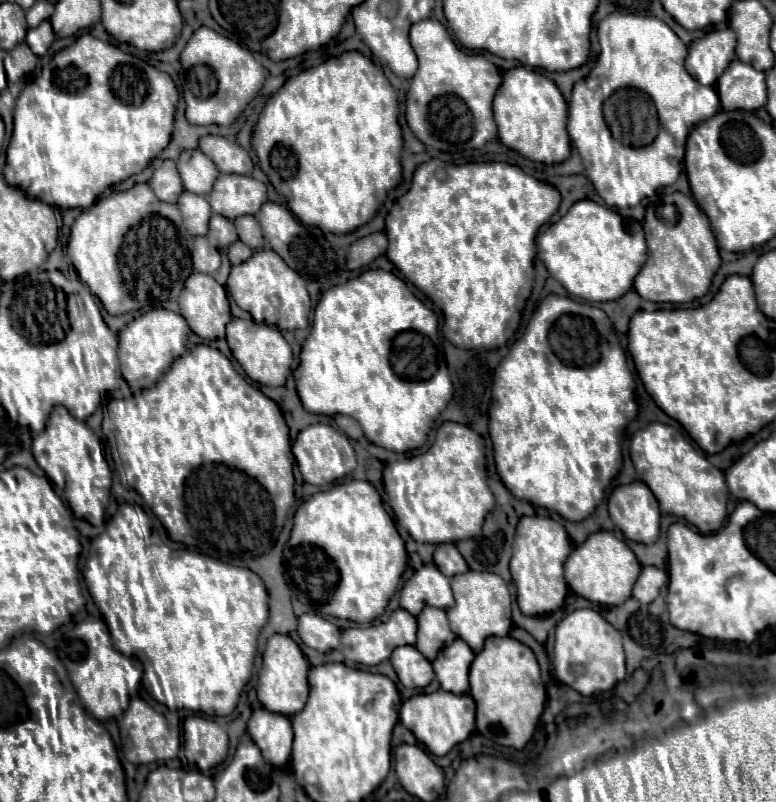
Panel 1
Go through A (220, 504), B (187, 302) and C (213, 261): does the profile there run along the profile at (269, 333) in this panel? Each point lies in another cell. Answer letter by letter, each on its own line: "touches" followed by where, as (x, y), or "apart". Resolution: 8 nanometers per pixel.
A: touches (251, 382)
B: touches (225, 327)
C: apart

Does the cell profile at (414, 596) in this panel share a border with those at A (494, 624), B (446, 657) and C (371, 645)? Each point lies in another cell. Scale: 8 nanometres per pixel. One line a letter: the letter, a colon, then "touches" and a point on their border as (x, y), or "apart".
A: touches (452, 595)
B: apart
C: touches (408, 611)

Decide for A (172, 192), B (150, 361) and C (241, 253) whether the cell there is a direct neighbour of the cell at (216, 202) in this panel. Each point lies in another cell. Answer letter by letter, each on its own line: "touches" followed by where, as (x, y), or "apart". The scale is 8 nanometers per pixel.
A: apart
B: apart
C: apart

